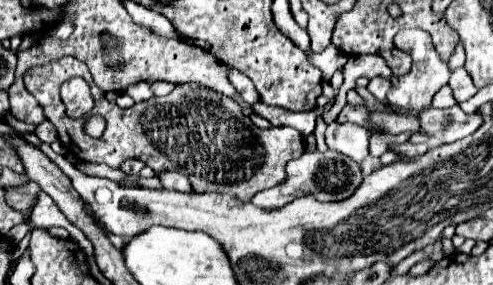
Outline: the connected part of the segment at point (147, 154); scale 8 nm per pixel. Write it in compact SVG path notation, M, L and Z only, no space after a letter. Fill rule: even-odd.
M60 57L56 61L30 67L24 73L24 83L26 83L26 89L42 105L46 119L58 129L60 143L68 149L68 153L72 153L80 161L106 163L106 165L118 169L122 161L136 157L136 159L142 159L144 163L150 161L150 167L156 173L160 169L184 173L186 177L190 177L190 185L192 185L192 189L196 193L212 193L212 191L216 191L216 193L232 193L232 195L240 197L240 201L250 201L256 193L260 193L264 189L270 189L272 185L278 185L280 181L284 181L286 163L292 161L294 157L300 157L304 153L304 141L302 141L302 135L296 129L292 129L292 127L260 129L248 117L244 117L240 105L234 99L230 99L226 95L220 95L220 93L216 93L212 89L204 89L200 85L192 85L192 83L178 85L166 97L148 99L144 103L136 103L130 109L120 109L114 101L106 101L104 91L94 85L88 67L82 61L74 59L74 57ZM76 76L86 79L86 83L92 87L92 97L96 101L94 115L102 115L106 119L106 131L104 131L102 139L88 137L82 131L82 123L84 121L82 119L72 119L66 113L65 105L60 97L60 88L64 81Z

